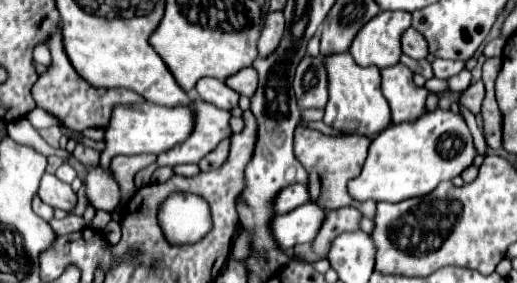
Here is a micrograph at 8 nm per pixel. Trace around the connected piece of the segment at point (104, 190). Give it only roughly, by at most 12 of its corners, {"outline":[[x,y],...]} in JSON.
{"outline":[[87,169],[85,195],[95,211],[123,203],[109,169]]}

